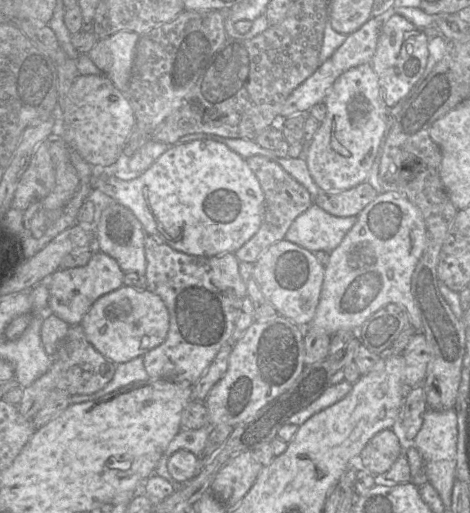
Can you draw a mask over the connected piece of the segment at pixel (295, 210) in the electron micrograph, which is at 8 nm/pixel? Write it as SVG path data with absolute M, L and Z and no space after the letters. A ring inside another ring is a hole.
M260 155L245 160L263 191L264 215L258 231L234 254L239 261L254 264L269 246L284 239L293 221L313 204L313 198L304 186L276 162Z

